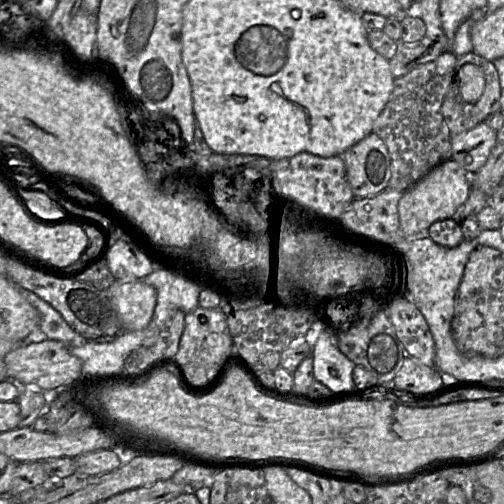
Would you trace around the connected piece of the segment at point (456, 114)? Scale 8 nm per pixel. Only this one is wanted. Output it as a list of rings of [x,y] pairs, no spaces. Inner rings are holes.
[[[470,52],[462,56],[457,56],[454,76],[442,104],[442,115],[450,136],[467,132],[468,130],[474,128],[478,124],[484,122],[484,120],[491,113],[501,111],[500,98],[501,98],[500,79],[498,71],[492,61],[489,61],[474,52]],[[465,64],[474,64],[478,66],[482,70],[485,77],[485,88],[483,94],[478,99],[478,101],[474,103],[465,102],[461,96],[459,88],[460,87],[459,71],[461,67]]]

